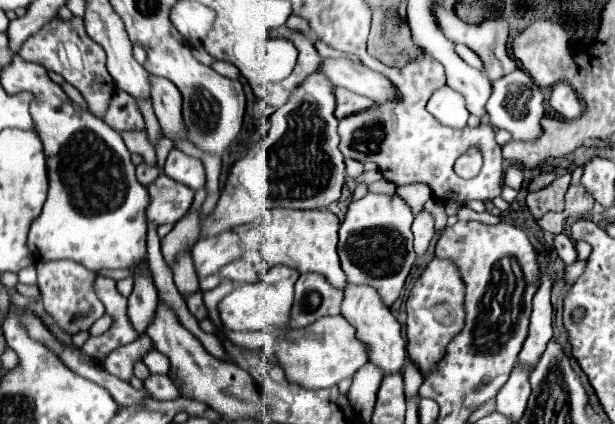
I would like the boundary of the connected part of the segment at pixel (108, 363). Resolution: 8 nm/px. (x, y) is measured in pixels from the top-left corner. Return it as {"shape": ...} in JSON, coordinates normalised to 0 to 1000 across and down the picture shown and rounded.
{"shape":[[[226,792],[220,807],[197,816],[190,825],[184,825],[180,835],[174,835],[161,858],[177,882],[184,882],[197,896],[210,896],[216,887],[216,854],[229,849],[229,840],[246,821],[249,821],[249,807],[239,792]]]}

